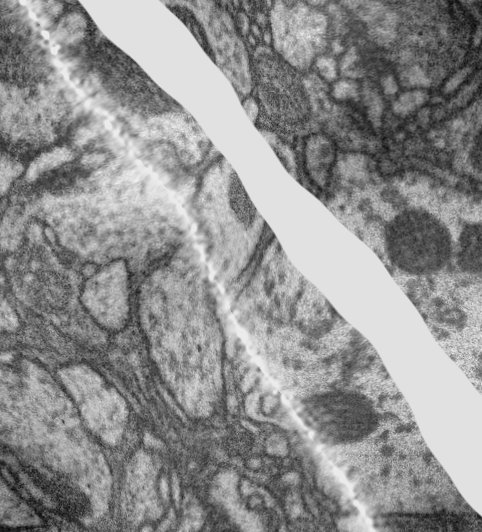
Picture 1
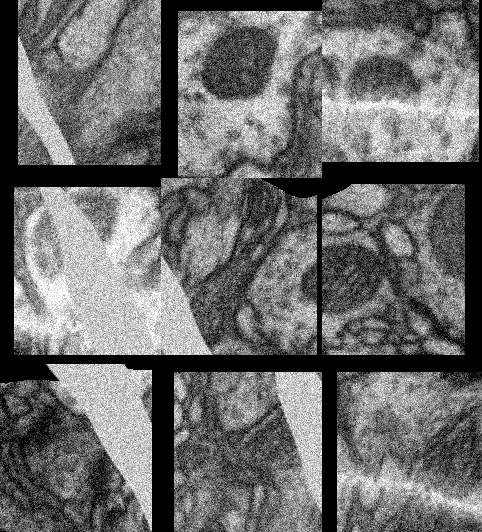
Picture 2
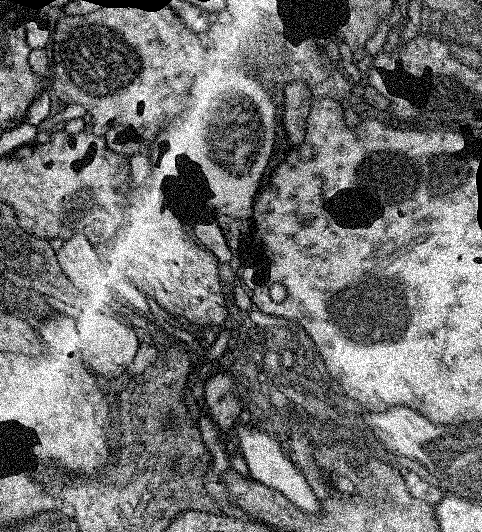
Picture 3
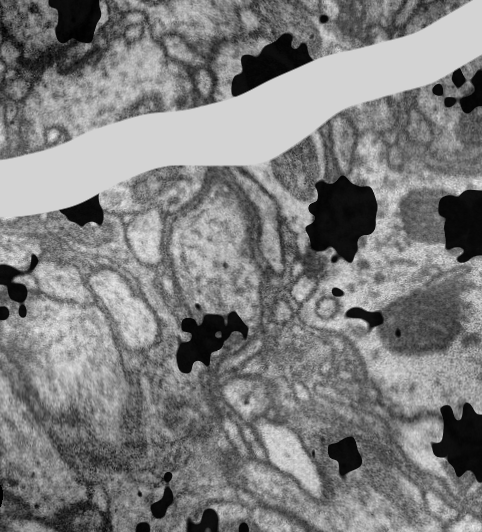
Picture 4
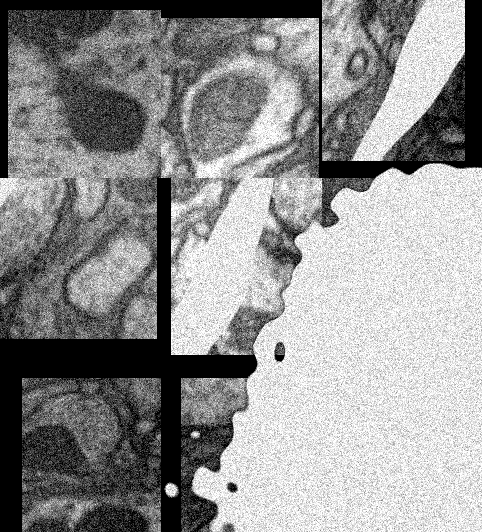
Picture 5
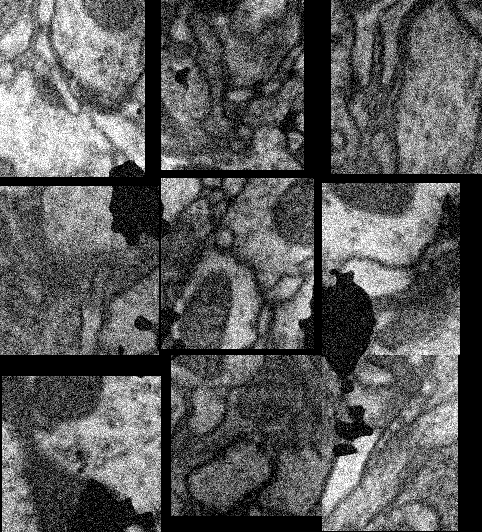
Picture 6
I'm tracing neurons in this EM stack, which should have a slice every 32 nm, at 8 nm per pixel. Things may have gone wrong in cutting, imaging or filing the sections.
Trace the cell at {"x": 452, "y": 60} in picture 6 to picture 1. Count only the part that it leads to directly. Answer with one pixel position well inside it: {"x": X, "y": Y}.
{"x": 186, "y": 344}

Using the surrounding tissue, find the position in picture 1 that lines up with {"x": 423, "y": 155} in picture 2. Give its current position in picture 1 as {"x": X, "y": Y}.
{"x": 287, "y": 349}

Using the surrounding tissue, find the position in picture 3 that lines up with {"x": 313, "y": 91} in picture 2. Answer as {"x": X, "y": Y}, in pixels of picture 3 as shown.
{"x": 301, "y": 350}

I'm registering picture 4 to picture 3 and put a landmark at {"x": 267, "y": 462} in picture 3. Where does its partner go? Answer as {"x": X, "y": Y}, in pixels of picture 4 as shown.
{"x": 285, "y": 453}

